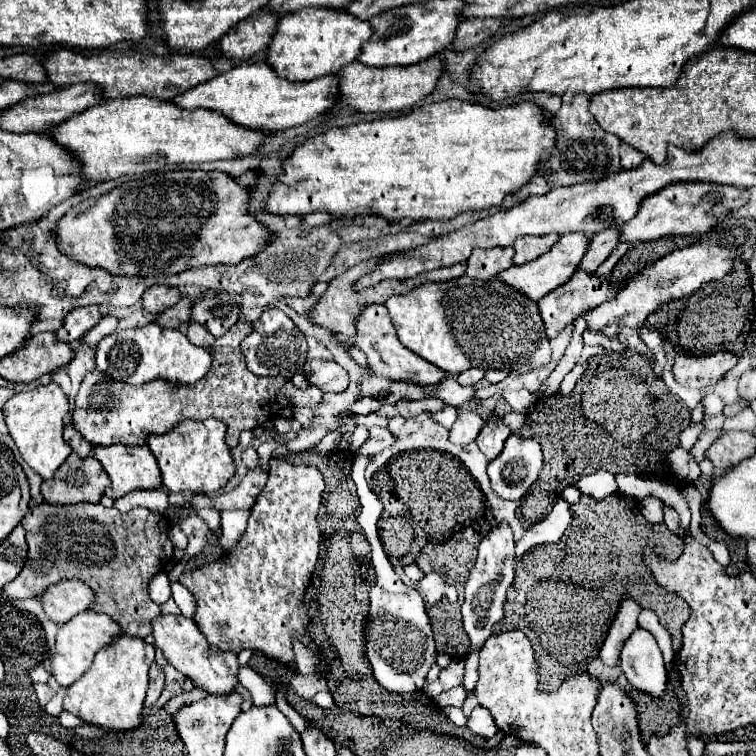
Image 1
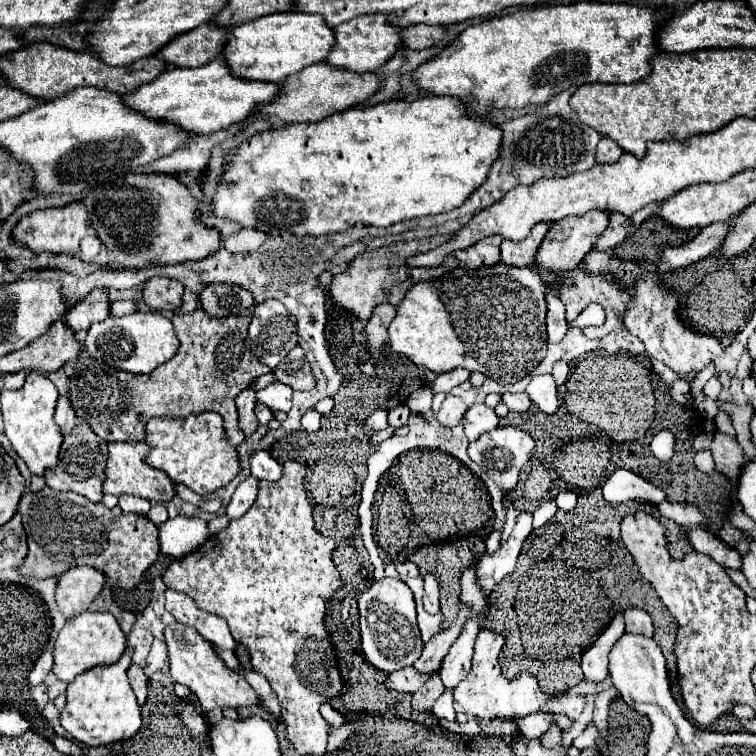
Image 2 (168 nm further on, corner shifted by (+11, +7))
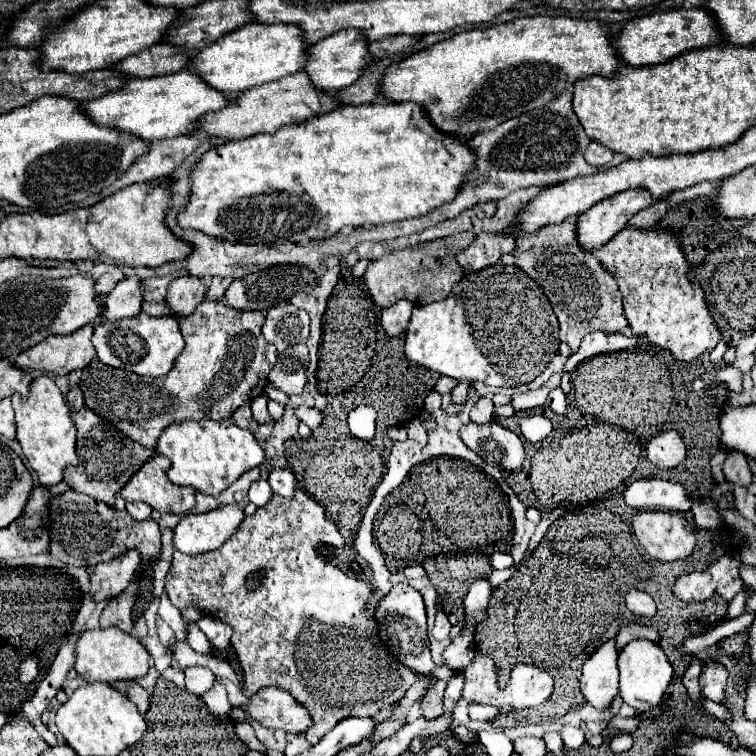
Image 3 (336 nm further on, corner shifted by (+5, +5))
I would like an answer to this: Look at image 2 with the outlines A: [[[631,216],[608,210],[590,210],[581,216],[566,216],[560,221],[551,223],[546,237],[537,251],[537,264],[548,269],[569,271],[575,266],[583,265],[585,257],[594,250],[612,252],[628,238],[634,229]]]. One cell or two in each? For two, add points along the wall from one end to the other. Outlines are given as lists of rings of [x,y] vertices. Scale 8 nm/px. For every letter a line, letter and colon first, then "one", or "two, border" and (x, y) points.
A: two, border (611, 212), (608, 223), (595, 241), (593, 248)

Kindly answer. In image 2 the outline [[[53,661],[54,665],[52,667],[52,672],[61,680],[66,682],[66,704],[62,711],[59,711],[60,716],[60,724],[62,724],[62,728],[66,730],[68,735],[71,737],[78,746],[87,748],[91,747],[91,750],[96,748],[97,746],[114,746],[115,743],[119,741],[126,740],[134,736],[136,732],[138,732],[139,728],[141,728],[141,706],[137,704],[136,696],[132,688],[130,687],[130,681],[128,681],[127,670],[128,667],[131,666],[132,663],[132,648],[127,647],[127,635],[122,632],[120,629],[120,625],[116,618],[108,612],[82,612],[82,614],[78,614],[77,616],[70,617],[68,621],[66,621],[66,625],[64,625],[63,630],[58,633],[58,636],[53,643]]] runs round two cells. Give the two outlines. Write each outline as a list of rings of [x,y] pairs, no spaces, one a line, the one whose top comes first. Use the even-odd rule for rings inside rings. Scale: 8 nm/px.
[[[82,612],[70,617],[53,643],[52,672],[64,682],[73,682],[82,673],[99,666],[116,665],[127,650],[127,635],[116,618],[108,612]]]
[[[127,647],[122,659],[116,662],[116,665],[99,666],[97,669],[80,674],[73,682],[66,684],[66,704],[64,709],[59,711],[59,721],[62,728],[78,746],[82,747],[83,744],[84,748],[91,747],[91,750],[97,746],[112,747],[119,741],[131,738],[141,728],[141,706],[137,704],[127,676],[128,667],[132,663],[132,651],[132,648]]]

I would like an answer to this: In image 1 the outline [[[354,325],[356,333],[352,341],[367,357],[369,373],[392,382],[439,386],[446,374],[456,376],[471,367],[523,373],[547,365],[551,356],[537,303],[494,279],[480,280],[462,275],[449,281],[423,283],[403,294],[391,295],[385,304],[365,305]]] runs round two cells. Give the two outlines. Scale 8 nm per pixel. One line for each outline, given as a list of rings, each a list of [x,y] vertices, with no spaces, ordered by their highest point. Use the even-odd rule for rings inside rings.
[[[462,275],[449,281],[427,282],[403,294],[391,295],[384,305],[388,309],[399,341],[411,352],[436,365],[448,375],[459,375],[471,367],[523,373],[549,363],[551,348],[537,303],[501,281],[480,280]]]
[[[370,303],[365,305],[365,308],[362,308],[357,315],[354,325],[356,333],[352,341],[357,349],[360,349],[367,357],[368,370],[371,375],[384,377],[392,382],[404,381],[418,386],[439,386],[445,380],[446,373],[443,370],[411,352],[399,341],[388,309],[384,304]]]

